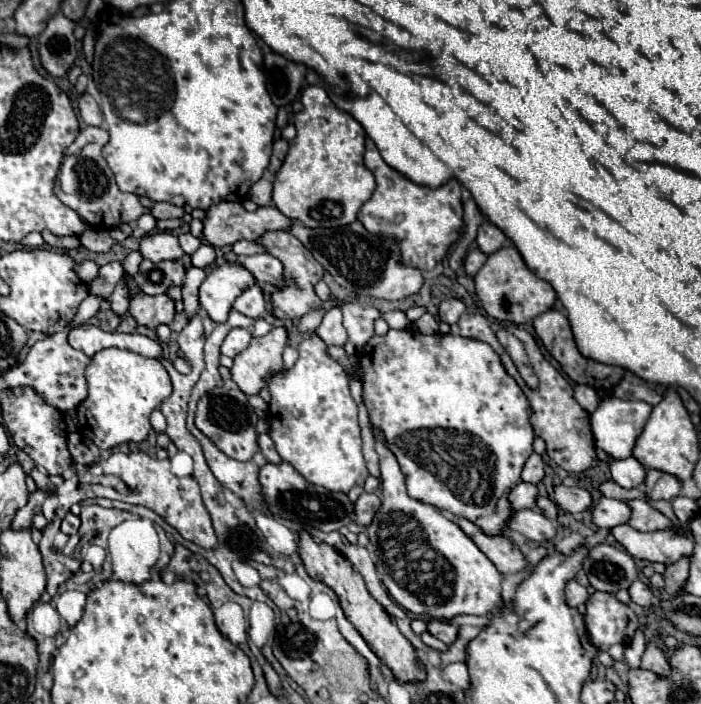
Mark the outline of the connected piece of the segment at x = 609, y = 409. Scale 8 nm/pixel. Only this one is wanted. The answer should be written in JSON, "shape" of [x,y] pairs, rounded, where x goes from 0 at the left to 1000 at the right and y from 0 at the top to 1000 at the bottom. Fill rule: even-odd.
{"shape":[[[886,565],[857,568],[843,588],[843,611],[852,636],[874,651],[897,651],[926,588],[929,577],[923,571]]]}

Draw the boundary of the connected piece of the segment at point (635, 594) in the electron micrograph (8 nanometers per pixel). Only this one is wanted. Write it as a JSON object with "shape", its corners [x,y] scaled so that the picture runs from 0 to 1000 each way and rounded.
{"shape":[[[903,824],[900,830],[897,830],[897,847],[900,847],[900,852],[906,855],[906,858],[912,858],[912,861],[917,861],[917,864],[923,864],[923,861],[929,861],[929,855],[934,852],[934,847],[932,847],[932,841],[929,841],[929,835],[917,827],[917,824]]]}

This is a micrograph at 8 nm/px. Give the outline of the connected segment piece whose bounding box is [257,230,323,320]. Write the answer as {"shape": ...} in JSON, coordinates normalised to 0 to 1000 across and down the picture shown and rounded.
{"shape":[[[407,327],[381,330],[367,344],[378,352],[381,361],[401,369],[404,392],[409,392],[409,398],[415,398],[415,403],[407,403],[404,409],[389,409],[389,415],[384,418],[384,429],[387,429],[384,446],[398,452],[398,455],[427,455],[432,446],[452,440],[455,438],[455,420],[449,418],[449,403],[461,395],[461,378],[444,364],[444,358],[438,358],[438,352],[421,335],[415,335]]]}

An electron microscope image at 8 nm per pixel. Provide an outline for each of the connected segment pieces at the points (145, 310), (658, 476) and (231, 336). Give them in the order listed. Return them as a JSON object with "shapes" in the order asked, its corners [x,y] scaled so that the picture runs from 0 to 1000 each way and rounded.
{"shapes":[[[[198,418],[184,429],[190,452],[213,466],[224,466],[227,460],[244,460],[250,440],[247,440],[247,426],[238,418],[227,420],[207,420]]],[[[923,668],[920,702],[929,710],[957,710],[969,705],[969,699],[971,699],[971,685],[963,676],[940,668]]],[[[332,466],[315,489],[315,503],[335,509],[341,500],[347,500],[355,491],[355,486],[358,486],[358,474],[350,466]]]]}

